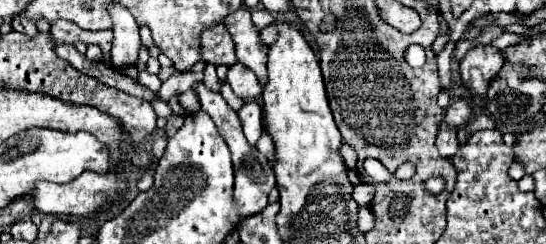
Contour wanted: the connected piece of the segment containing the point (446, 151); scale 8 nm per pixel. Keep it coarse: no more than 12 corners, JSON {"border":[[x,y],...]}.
{"border":[[454,127],[438,131],[436,147],[440,157],[454,157],[458,139]]}

